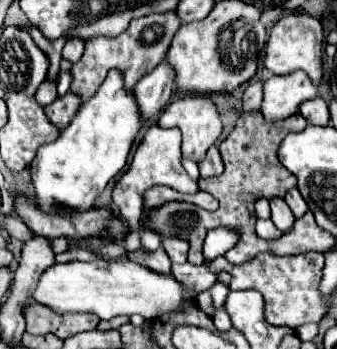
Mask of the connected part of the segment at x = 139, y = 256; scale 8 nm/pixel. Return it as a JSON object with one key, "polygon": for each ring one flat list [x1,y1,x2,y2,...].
{"polygon":[[139,248,129,254,129,260,141,266,153,268,153,270,157,270,157,274,169,274,169,268,171,268,171,260,163,248,155,250,155,252,147,252,147,250]]}

